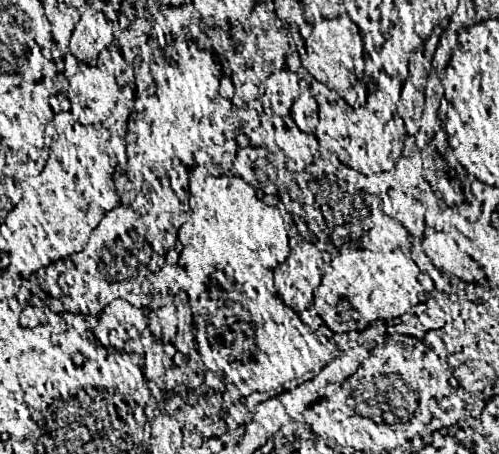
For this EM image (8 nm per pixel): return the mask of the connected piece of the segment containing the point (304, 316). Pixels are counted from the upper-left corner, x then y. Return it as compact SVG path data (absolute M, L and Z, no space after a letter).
M309 308L309 310L305 310L305 312L301 312L299 314L301 316L301 322L307 326L307 328L313 328L313 332L317 332L317 336L331 336L331 332L323 326L323 322L319 320L319 316Z

